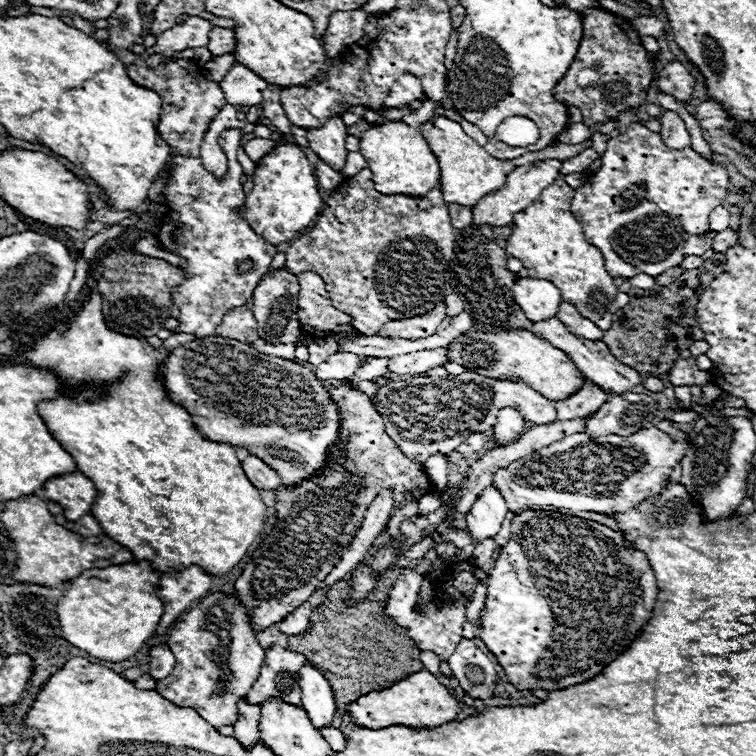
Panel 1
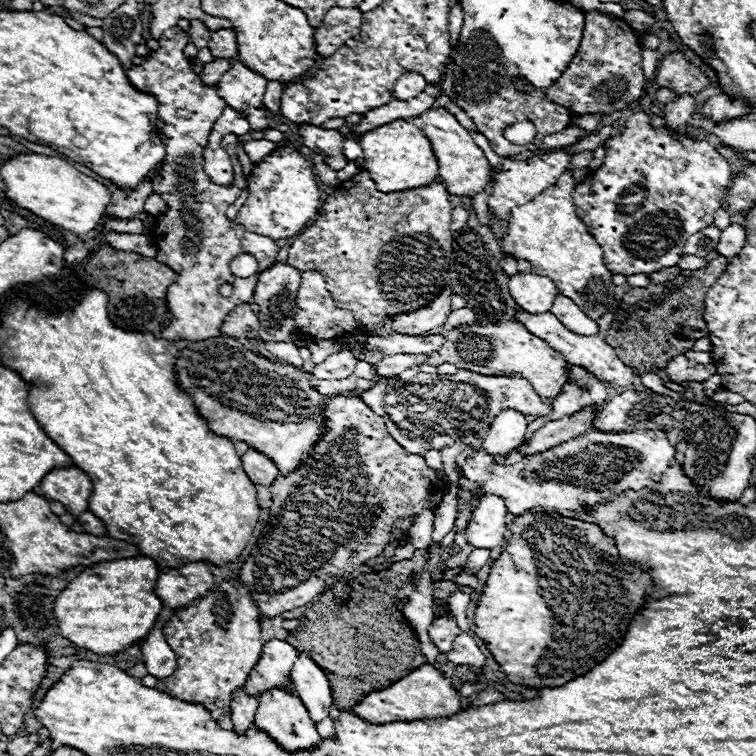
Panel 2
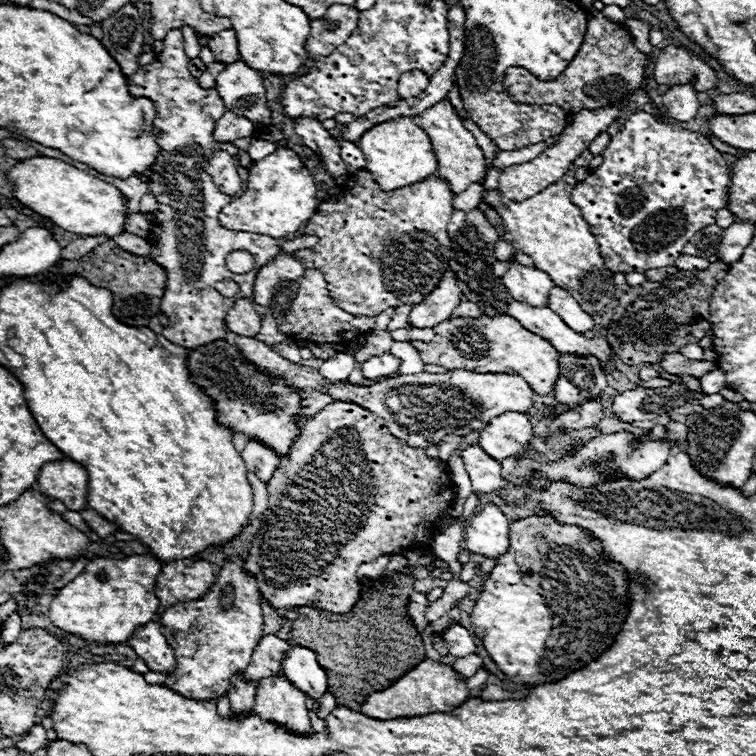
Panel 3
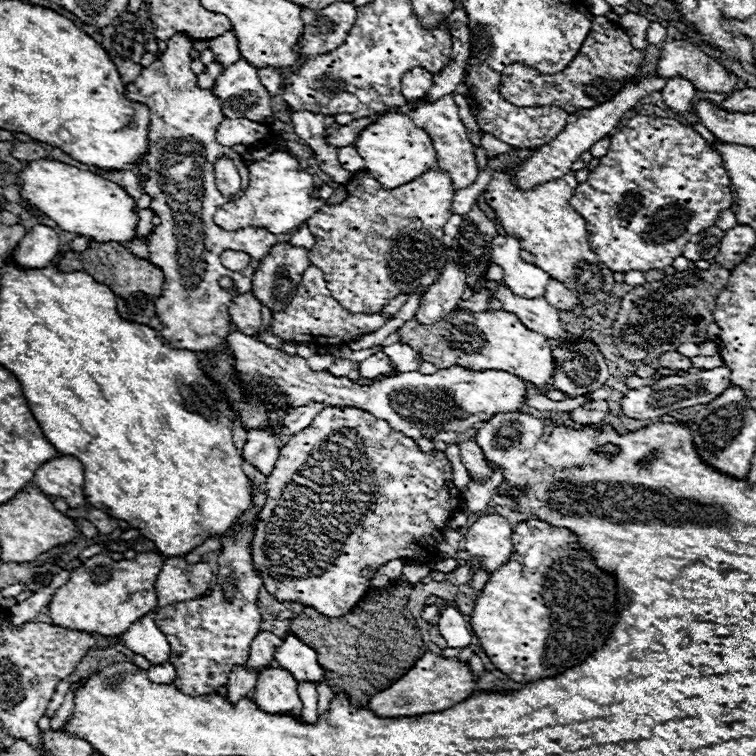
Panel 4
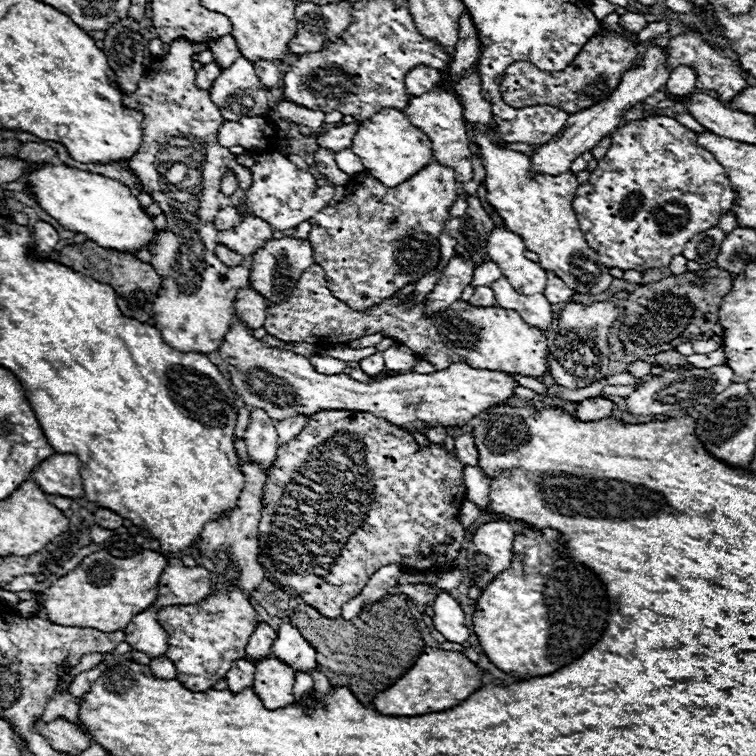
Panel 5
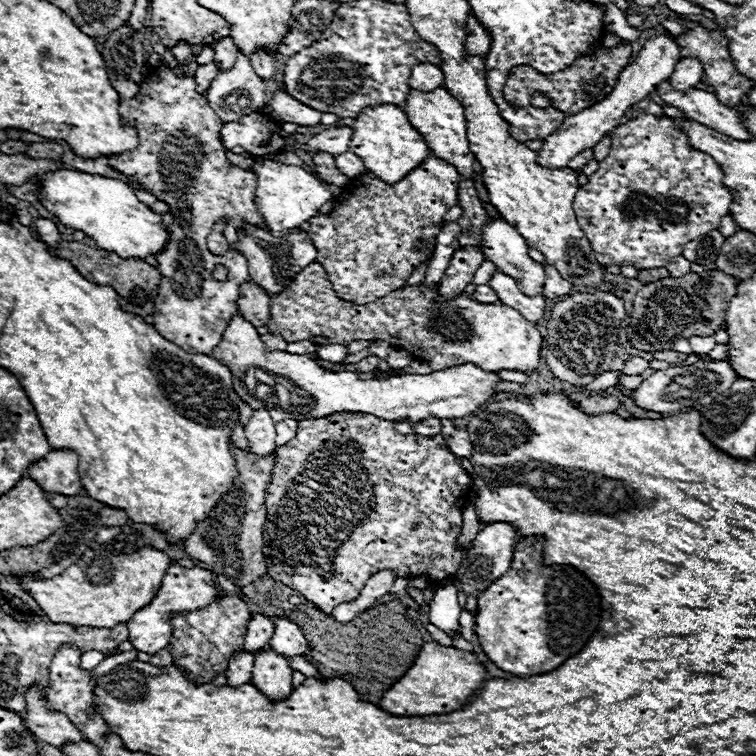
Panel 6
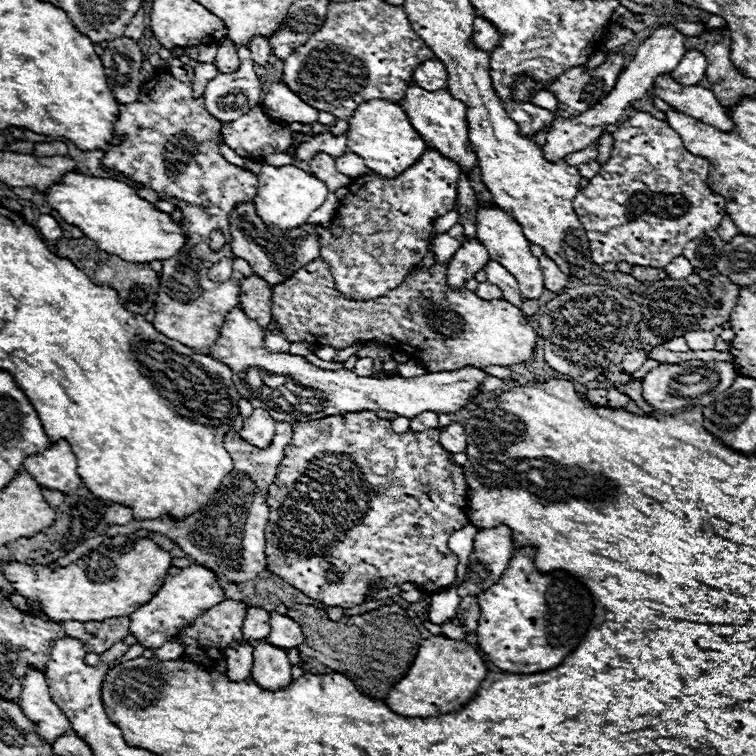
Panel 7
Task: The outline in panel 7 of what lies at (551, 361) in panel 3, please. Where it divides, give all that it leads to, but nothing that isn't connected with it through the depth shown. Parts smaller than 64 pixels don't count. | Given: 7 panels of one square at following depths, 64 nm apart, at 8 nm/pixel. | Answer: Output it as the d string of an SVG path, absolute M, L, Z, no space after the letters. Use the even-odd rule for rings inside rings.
M318 258L308 266L296 270L282 286L272 288L272 318L278 322L280 330L286 334L288 342L310 342L316 346L332 346L342 350L356 342L384 342L398 352L406 352L410 358L426 366L428 372L452 372L464 366L512 366L518 362L532 360L532 350L538 334L530 328L524 314L504 298L482 300L466 288L452 290L446 278L448 264L434 264L430 268L416 268L404 278L404 282L388 292L386 296L374 300L354 300L346 298L336 290L334 276L328 264Z

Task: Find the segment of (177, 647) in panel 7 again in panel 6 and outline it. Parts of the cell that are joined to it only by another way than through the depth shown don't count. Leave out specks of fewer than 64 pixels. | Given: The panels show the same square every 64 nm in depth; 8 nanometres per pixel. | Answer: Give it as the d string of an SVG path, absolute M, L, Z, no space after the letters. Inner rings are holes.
M164 648L164 650L158 650L158 654L152 654L150 662L152 662L154 666L168 666L168 664L174 662L174 656L170 654L168 648Z

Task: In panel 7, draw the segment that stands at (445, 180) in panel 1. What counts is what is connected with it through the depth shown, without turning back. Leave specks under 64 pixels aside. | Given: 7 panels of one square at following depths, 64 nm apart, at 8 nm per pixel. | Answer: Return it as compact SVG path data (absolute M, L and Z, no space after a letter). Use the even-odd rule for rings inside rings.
M414 82L408 84L408 94L404 94L404 102L398 102L410 118L410 124L418 130L418 134L428 142L430 148L436 148L450 160L456 160L460 168L474 168L476 154L468 140L468 120L466 120L466 106L456 100L448 90L428 92L420 90Z

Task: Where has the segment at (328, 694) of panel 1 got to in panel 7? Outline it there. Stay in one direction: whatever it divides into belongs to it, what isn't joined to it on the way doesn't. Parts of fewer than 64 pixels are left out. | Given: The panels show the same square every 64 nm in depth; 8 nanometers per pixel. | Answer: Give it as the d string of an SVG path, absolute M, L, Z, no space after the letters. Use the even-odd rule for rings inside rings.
M276 610L270 612L270 636L268 642L278 646L278 648L298 648L304 642L304 634L302 628L296 620L292 620L290 616L284 616Z

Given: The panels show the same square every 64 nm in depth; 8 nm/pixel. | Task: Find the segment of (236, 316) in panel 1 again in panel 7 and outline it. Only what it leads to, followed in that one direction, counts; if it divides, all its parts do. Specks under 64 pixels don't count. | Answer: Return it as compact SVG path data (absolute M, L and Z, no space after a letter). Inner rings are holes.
M258 274L244 278L244 282L240 284L240 306L260 328L268 328L272 320L272 290L268 282L264 282L264 278L260 278Z

